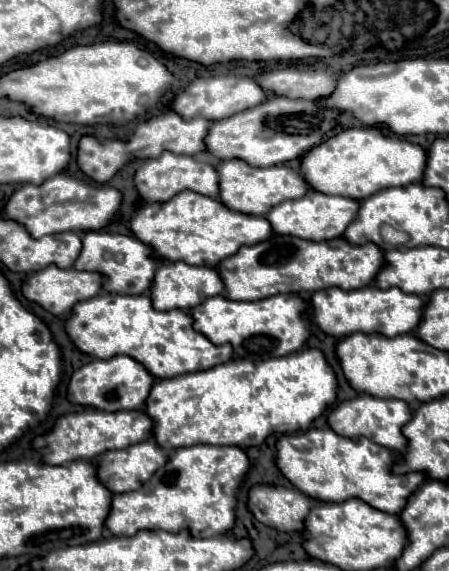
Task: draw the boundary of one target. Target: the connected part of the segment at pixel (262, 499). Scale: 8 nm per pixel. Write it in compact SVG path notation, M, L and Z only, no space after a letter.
M255 485L249 491L249 509L255 519L267 527L301 533L305 531L305 517L309 515L309 497L297 489Z

